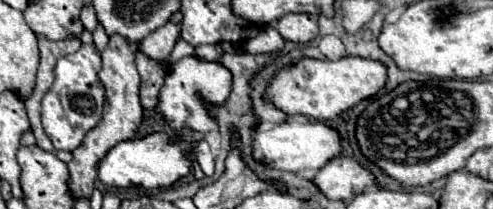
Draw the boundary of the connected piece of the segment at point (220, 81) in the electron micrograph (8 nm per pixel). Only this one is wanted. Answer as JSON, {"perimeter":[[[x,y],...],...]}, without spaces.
{"perimeter":[[[199,56],[181,58],[175,62],[171,70],[165,74],[165,84],[157,96],[155,112],[167,120],[171,130],[181,130],[183,126],[195,128],[199,132],[211,132],[219,128],[217,118],[213,116],[213,108],[221,106],[231,94],[231,72],[219,64]]]}

